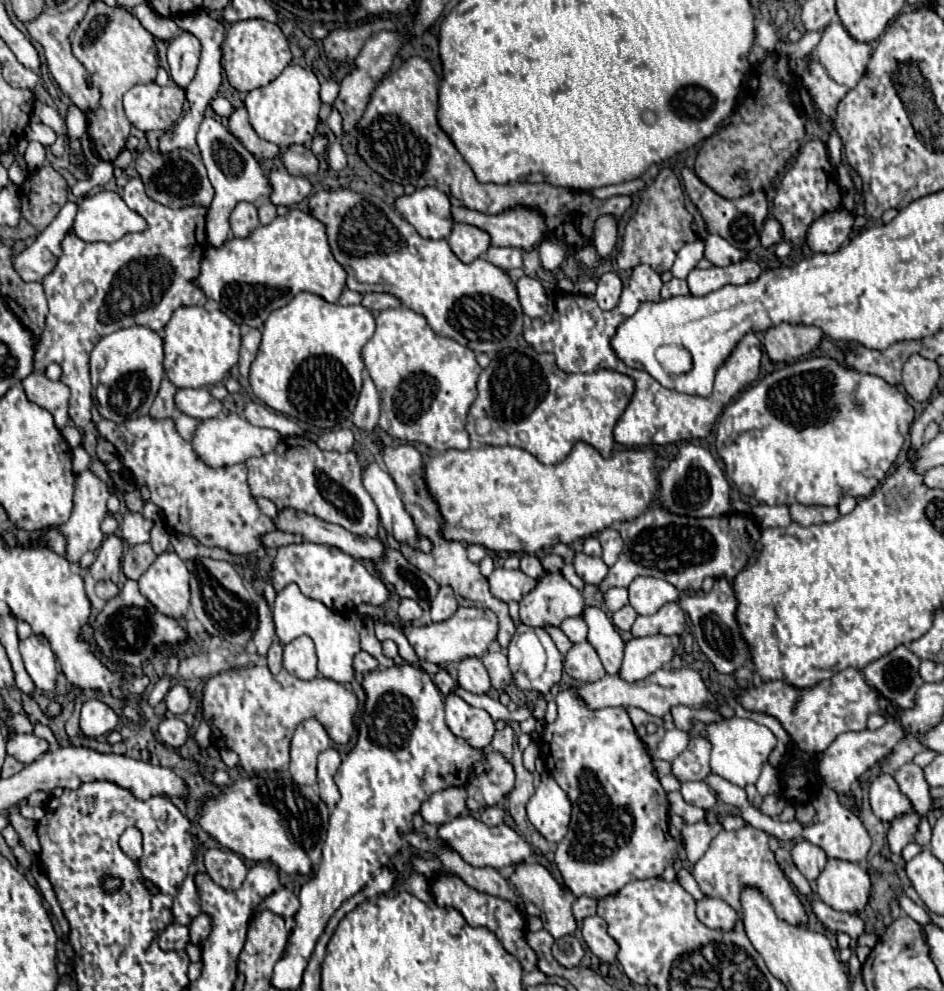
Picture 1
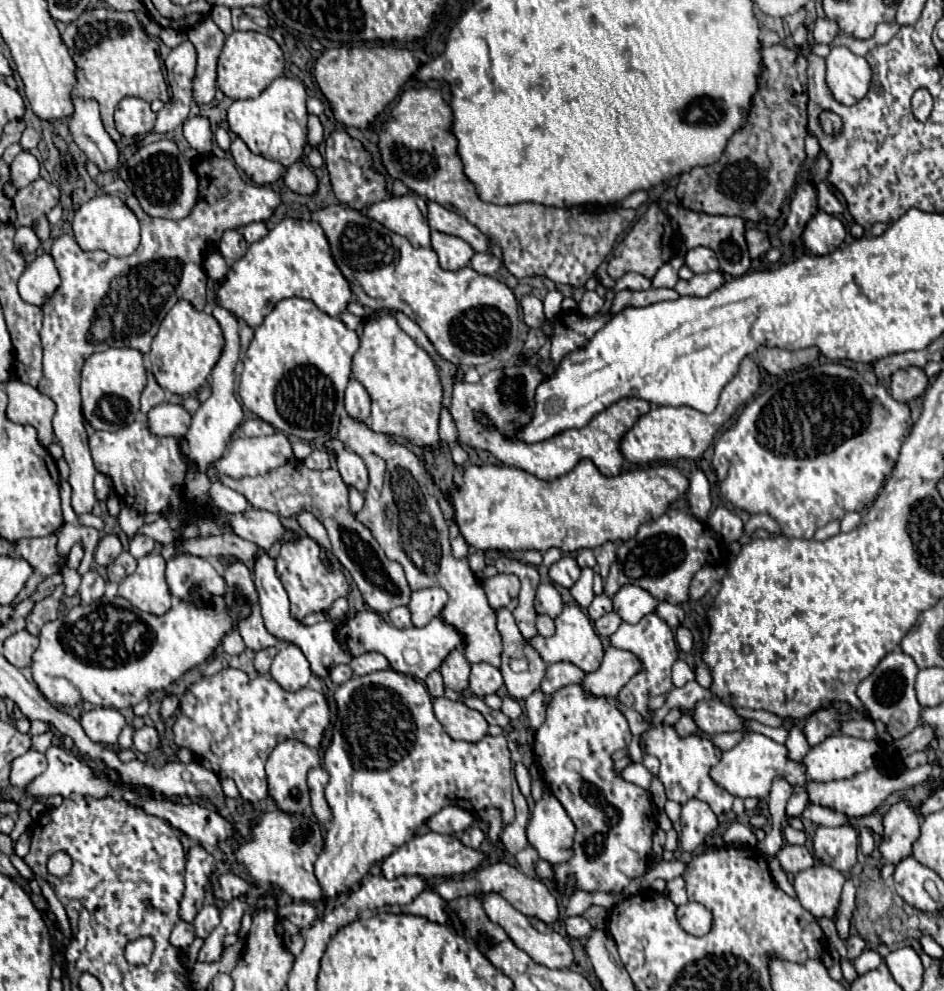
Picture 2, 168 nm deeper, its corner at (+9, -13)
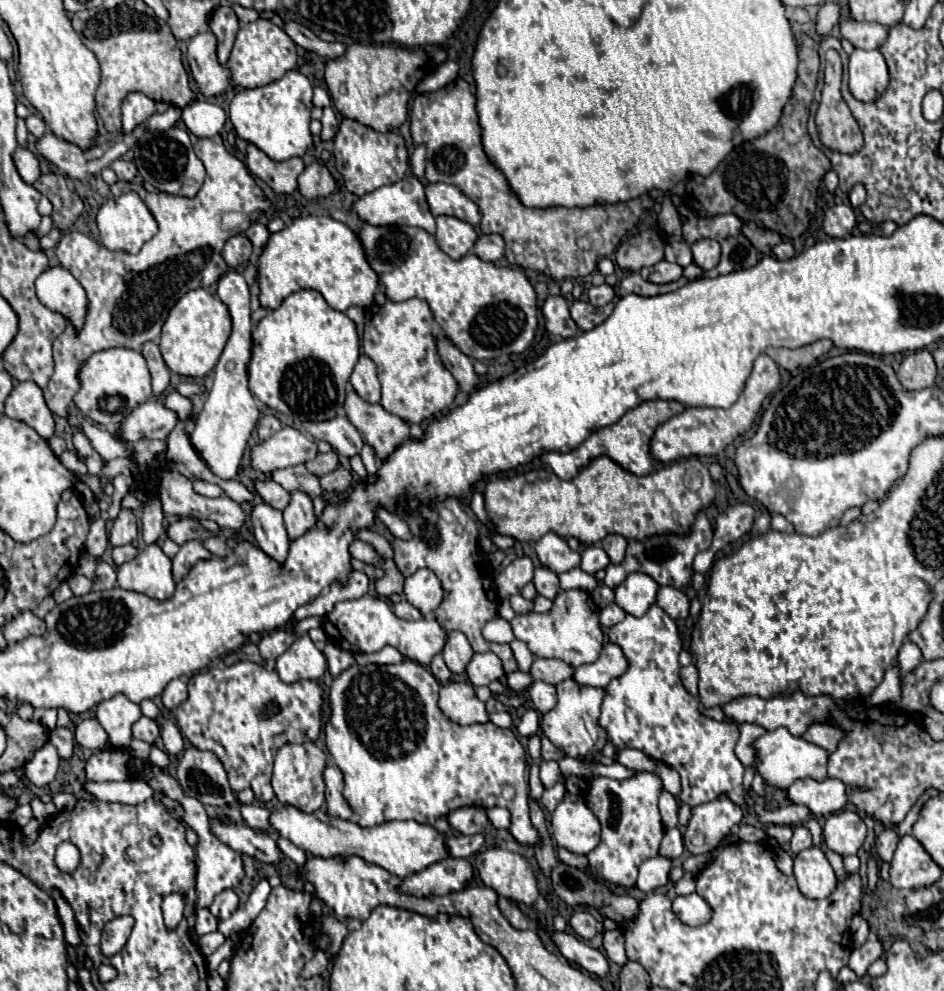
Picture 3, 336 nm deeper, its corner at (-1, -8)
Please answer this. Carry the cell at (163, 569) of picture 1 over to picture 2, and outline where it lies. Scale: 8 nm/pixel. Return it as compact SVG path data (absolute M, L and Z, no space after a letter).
M155 553L141 557L135 573L119 583L119 595L141 611L165 615L173 601L165 581L165 559Z

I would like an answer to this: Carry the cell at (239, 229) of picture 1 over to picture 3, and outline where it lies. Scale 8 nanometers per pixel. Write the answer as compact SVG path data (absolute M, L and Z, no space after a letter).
M237 234L233 238L229 238L223 246L223 260L227 262L229 268L233 270L243 270L247 264L249 264L249 256L251 256L251 242L243 236L243 234Z

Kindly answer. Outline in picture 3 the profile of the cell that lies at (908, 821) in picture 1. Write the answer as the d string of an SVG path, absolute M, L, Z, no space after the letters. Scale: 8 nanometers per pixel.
M789 804L785 808L777 808L777 810L763 810L763 806L757 806L755 812L761 822L787 824L787 826L803 824L809 818L809 810L803 806L797 806L797 804Z

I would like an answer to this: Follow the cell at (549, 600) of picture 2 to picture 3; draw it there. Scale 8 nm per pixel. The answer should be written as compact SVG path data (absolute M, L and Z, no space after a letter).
M539 566L535 568L535 578L533 578L533 584L537 588L537 592L545 598L555 598L555 592L559 592L559 578L553 570L545 568L545 566Z

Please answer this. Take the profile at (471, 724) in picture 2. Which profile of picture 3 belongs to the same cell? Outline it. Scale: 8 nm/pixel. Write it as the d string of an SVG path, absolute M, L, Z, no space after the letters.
M449 680L439 690L439 708L455 724L469 726L477 722L489 722L485 704L475 696L469 682Z

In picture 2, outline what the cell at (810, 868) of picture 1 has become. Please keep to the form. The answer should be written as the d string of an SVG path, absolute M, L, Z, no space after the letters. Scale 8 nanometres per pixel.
M785 845L777 853L777 859L779 859L783 871L793 873L793 875L797 875L799 871L805 871L805 869L815 865L811 851L807 847L801 847L801 845Z

